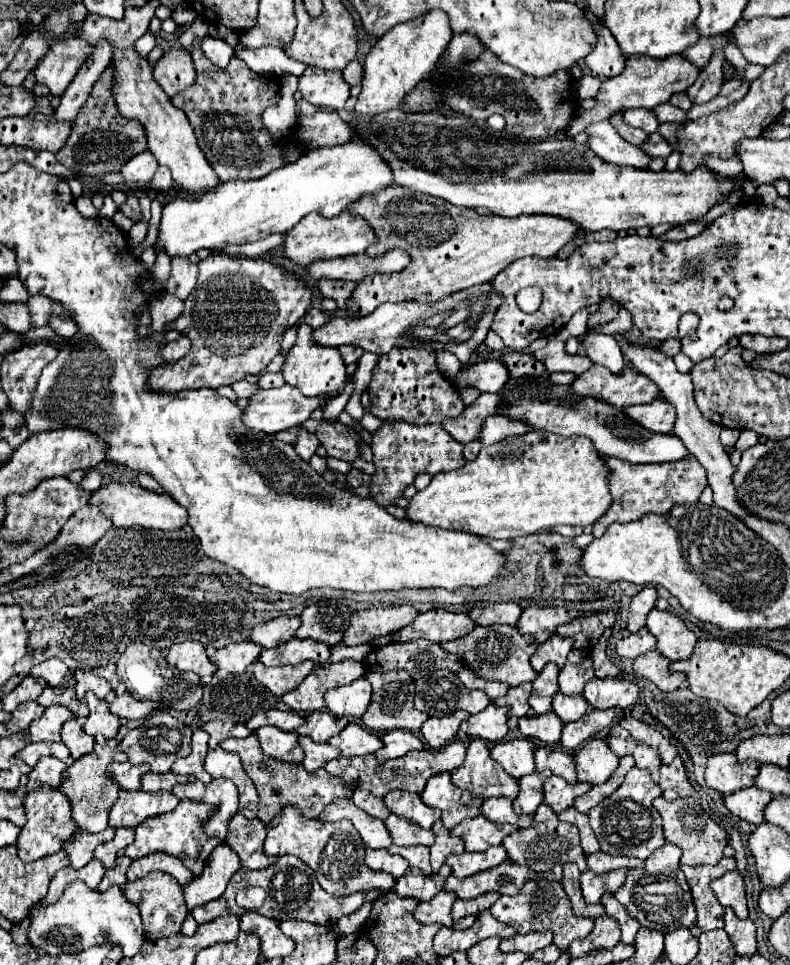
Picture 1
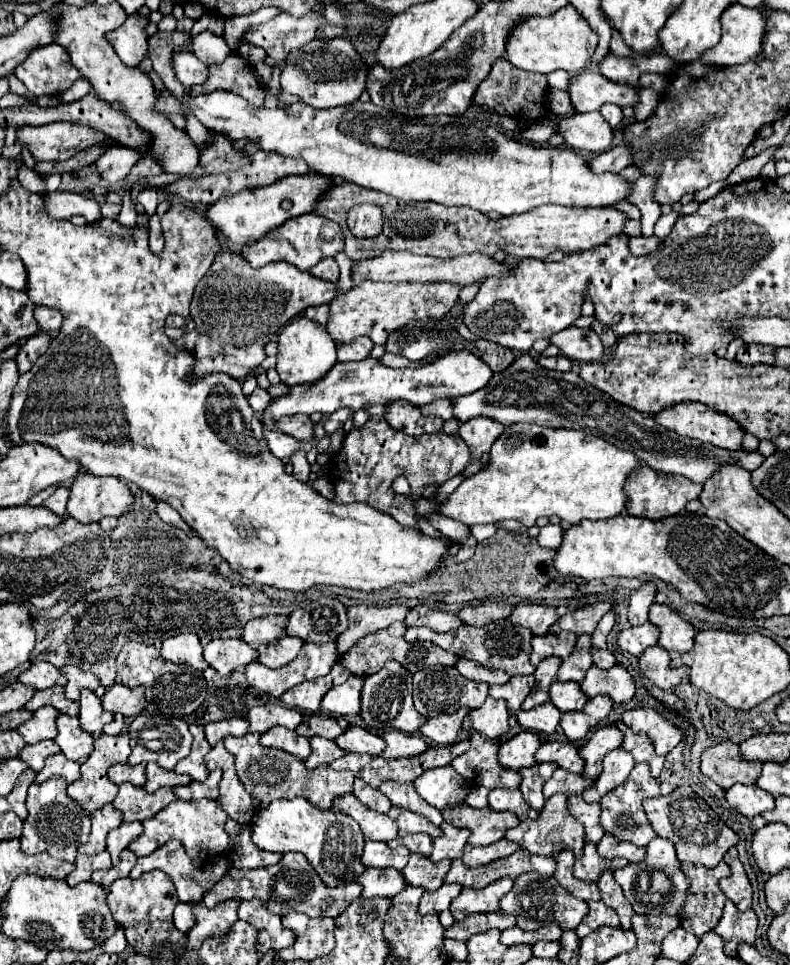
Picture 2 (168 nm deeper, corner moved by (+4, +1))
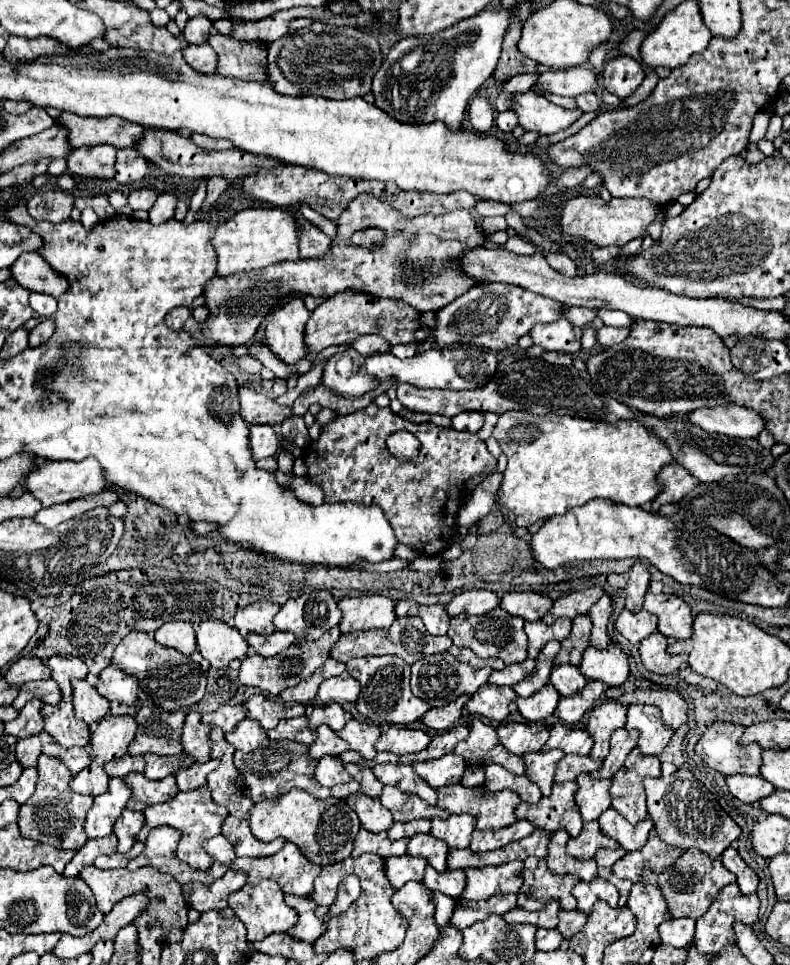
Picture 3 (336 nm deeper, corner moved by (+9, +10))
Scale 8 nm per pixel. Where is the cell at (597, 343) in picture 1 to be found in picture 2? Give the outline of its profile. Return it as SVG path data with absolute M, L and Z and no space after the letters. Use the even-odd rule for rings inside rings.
M569 327L549 337L549 341L573 363L593 363L603 355L601 339L593 329Z

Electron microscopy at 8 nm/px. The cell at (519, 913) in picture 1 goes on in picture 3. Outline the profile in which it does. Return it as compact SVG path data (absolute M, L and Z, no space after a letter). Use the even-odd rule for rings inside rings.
M534 856L524 860L522 876L524 882L518 892L518 908L538 912L548 900L556 900L564 910L576 910L572 888L578 884L578 876L556 876L548 870L546 860Z

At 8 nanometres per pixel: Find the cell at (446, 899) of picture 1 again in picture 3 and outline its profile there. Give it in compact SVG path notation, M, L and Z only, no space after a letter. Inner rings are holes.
M426 866L422 884L430 892L442 892L450 898L458 898L466 886L464 870L446 870L446 872L434 872L430 866Z

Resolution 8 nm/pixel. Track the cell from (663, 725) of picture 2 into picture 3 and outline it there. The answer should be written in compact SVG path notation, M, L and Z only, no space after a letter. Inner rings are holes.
M636 690L636 692L620 696L618 702L658 706L662 720L664 720L664 726L670 730L678 730L678 726L688 720L686 718L688 704L684 702L684 698L678 692L672 692L672 690L646 690L646 692Z

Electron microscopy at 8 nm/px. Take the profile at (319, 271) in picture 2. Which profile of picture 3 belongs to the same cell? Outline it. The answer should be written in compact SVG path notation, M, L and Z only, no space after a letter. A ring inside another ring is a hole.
M308 226L300 240L300 258L324 258L332 248L332 240L314 226Z

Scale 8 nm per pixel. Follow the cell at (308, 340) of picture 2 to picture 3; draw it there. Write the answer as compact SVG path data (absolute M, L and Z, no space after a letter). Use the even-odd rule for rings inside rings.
M292 298L272 312L266 326L266 344L284 364L296 364L308 356L308 344L304 342L308 318L310 310L302 298Z

